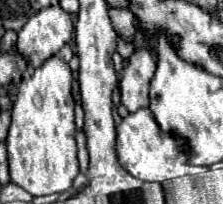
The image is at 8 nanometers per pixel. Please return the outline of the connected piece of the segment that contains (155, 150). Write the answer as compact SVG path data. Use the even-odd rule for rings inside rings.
M139 109L137 113L129 113L121 125L117 127L117 157L119 163L137 179L141 181L167 181L167 179L175 179L175 177L183 177L183 175L197 175L203 173L205 167L195 167L189 165L189 147L187 141L183 137L179 137L177 133L163 133L159 129L159 123L155 121L151 109Z

